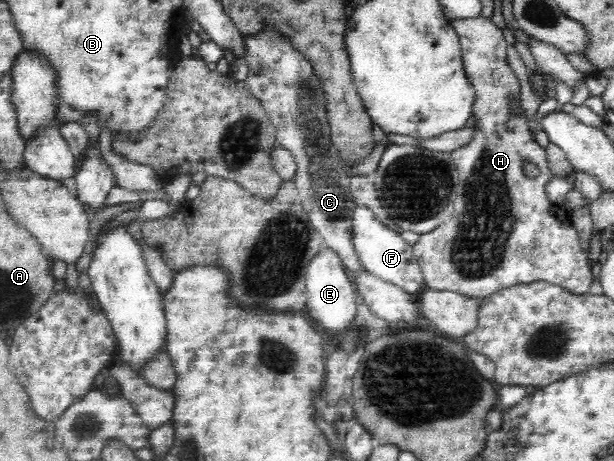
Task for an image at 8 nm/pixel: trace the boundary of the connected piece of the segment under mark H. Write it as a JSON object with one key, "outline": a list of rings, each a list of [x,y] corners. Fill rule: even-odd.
{"outline":[[[483,16],[477,21],[451,19],[450,25],[458,34],[466,75],[476,92],[469,124],[472,140],[450,153],[460,180],[455,186],[453,215],[433,231],[421,235],[412,247],[423,273],[424,289],[451,291],[483,299],[509,286],[544,281],[561,286],[572,294],[588,293],[595,274],[592,274],[588,258],[579,243],[578,231],[571,226],[565,228],[549,214],[551,202],[547,200],[545,185],[552,174],[545,149],[531,138],[525,115],[513,116],[509,109],[509,94],[519,94],[519,81],[513,69],[507,66],[507,41],[503,31]],[[529,163],[537,167],[537,176],[533,178],[524,171]]]}

